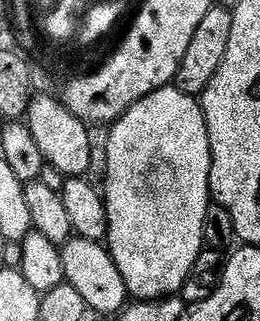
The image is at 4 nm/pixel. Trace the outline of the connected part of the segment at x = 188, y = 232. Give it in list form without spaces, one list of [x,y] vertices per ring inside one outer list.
[[[168,85],[149,93],[137,105],[115,120],[110,128],[111,136],[107,139],[107,191],[105,187],[105,202],[107,204],[107,237],[105,246],[111,253],[111,259],[125,285],[127,294],[135,301],[154,301],[166,299],[168,296],[178,296],[185,285],[185,277],[189,277],[189,269],[193,269],[193,261],[204,251],[203,230],[205,229],[205,213],[212,206],[211,193],[211,150],[209,149],[209,133],[203,116],[203,104],[196,96],[186,95],[174,85]]]

